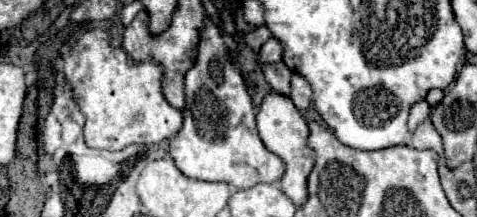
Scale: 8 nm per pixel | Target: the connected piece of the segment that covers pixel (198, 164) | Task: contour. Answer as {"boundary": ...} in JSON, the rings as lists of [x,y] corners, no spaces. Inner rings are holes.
{"boundary":[[[206,18],[206,26],[200,32],[196,62],[184,76],[184,124],[170,140],[170,156],[188,178],[226,182],[238,190],[246,190],[262,182],[278,182],[286,166],[260,140],[254,105],[242,80],[238,54],[240,48],[234,36],[230,36],[224,26],[216,26],[212,18]],[[230,54],[234,54],[234,60]]]}

